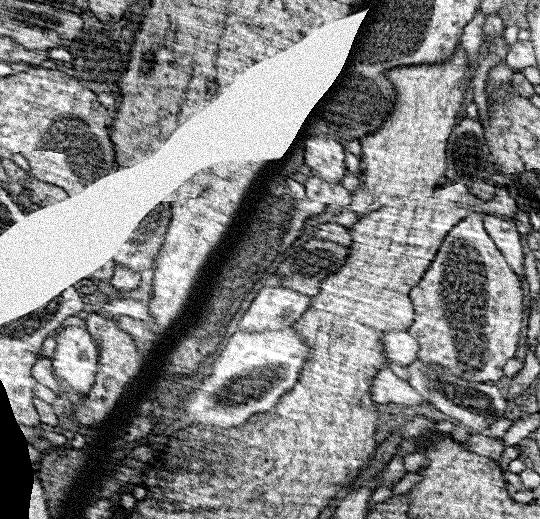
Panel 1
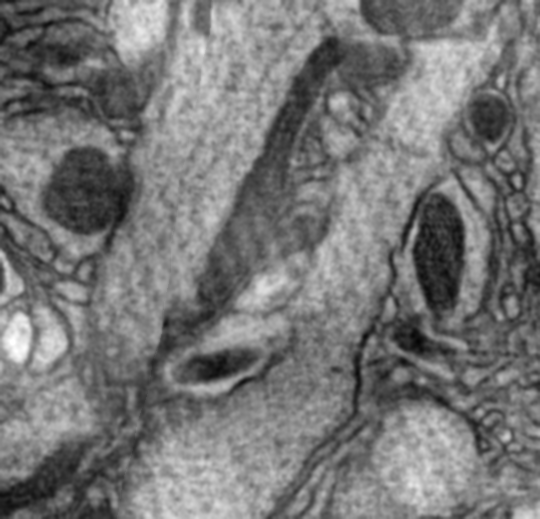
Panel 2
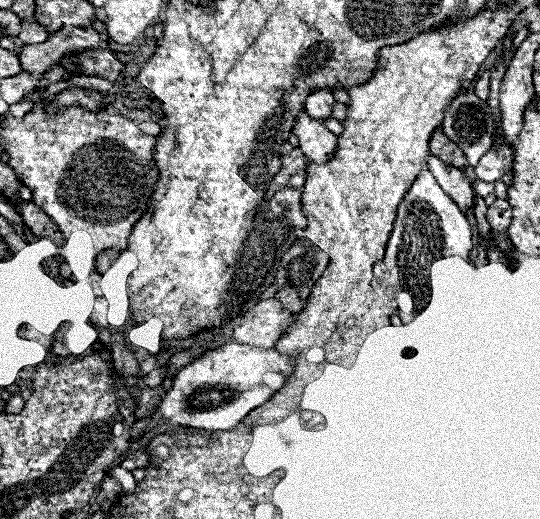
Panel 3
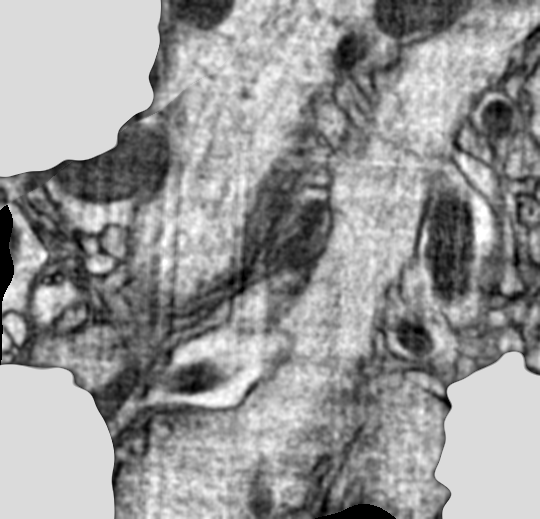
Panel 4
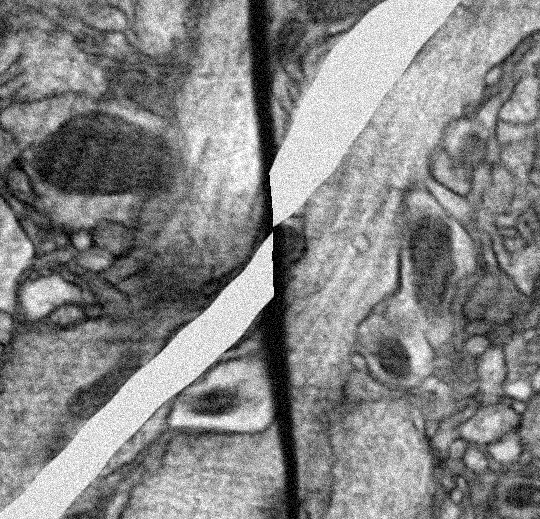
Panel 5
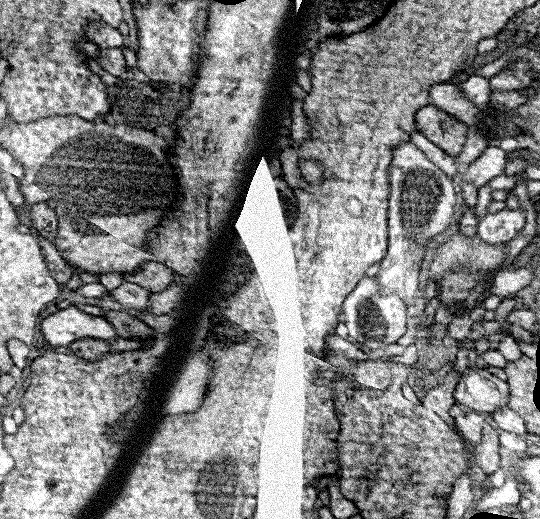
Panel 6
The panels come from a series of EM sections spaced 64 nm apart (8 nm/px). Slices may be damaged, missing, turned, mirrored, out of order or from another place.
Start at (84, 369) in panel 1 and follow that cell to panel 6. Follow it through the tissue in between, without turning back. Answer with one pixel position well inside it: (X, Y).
(70, 325)

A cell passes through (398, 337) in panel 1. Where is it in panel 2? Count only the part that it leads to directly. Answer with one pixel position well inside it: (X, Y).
(389, 310)

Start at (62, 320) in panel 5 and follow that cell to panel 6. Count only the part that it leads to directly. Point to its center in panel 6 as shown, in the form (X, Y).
(87, 350)

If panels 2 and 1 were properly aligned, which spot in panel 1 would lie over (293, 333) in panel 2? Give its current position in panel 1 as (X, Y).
(296, 358)

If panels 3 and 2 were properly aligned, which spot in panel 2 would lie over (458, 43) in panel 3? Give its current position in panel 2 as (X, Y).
(476, 35)

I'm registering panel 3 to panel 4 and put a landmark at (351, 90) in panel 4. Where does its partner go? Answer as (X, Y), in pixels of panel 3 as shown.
(322, 92)

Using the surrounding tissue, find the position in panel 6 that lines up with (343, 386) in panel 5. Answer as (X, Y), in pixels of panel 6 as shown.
(328, 355)

